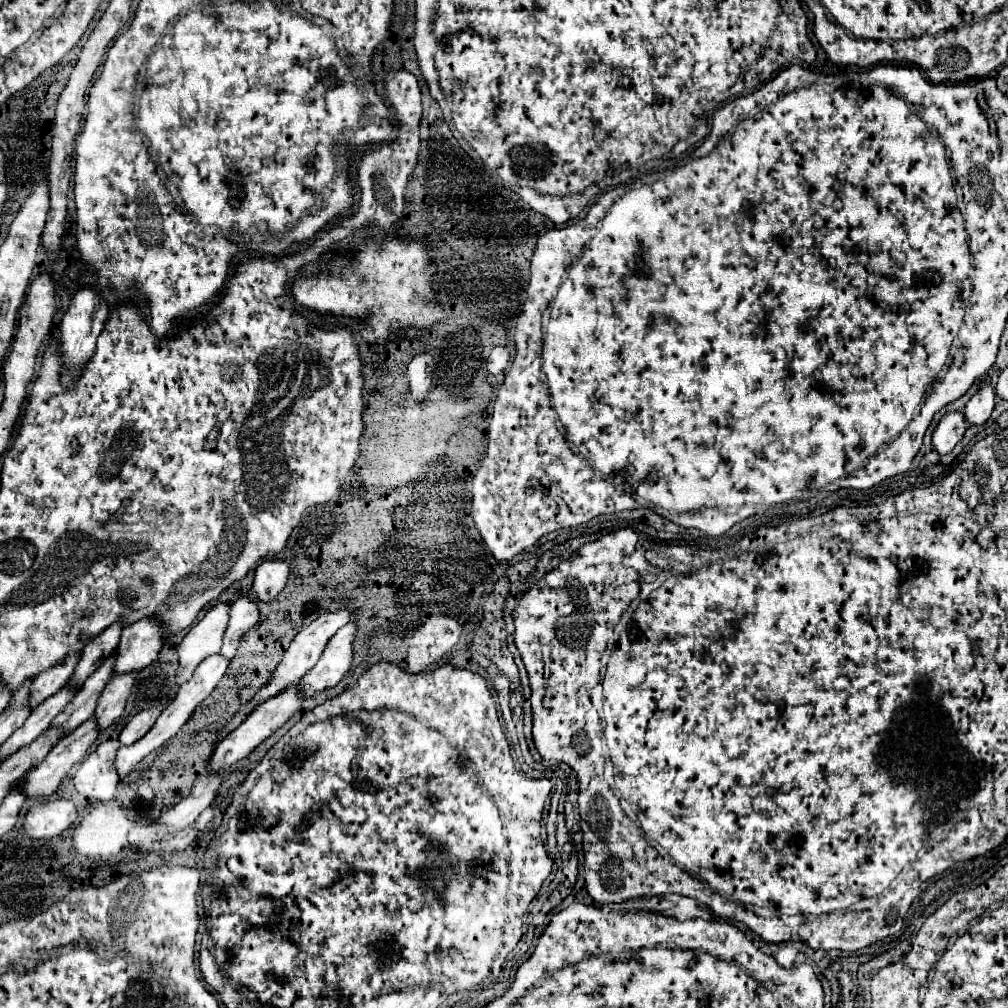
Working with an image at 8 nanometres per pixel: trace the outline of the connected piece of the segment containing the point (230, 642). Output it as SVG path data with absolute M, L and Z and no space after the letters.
M240 597L230 605L230 621L224 633L224 643L222 643L222 655L226 655L226 659L230 661L236 653L236 647L240 643L240 639L244 637L244 633L248 629L252 629L252 625L260 619L260 611L258 611L258 603L248 599L248 597Z

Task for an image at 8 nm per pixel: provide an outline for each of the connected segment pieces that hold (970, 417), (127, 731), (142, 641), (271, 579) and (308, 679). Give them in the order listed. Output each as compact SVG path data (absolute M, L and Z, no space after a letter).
M990 385L982 387L982 389L966 403L966 409L964 409L966 421L968 421L970 425L984 425L984 423L990 419L992 411L994 411L994 405L996 405L996 391L994 391L994 387L990 387Z
M160 703L160 705L154 707L154 709L148 709L148 711L142 711L142 713L134 715L134 717L128 721L128 725L124 727L124 731L120 733L120 743L122 743L122 745L132 745L132 743L136 743L144 733L148 733L148 731L152 729L152 725L154 725L156 719L160 717L162 709L164 709L164 703Z
M152 617L126 627L116 647L114 675L142 671L158 657L162 647L164 637L160 633L160 623L154 621Z
M268 559L258 565L252 581L252 591L258 601L268 603L284 589L286 579L288 579L288 565L284 561Z
M348 623L328 641L320 661L300 681L304 699L310 699L314 693L338 685L338 681L348 673L352 663L352 639L354 623Z

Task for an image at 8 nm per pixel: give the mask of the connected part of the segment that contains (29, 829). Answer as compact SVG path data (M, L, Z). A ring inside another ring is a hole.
M56 799L34 805L34 809L24 815L24 831L32 839L46 839L62 835L78 819L76 807L68 799Z

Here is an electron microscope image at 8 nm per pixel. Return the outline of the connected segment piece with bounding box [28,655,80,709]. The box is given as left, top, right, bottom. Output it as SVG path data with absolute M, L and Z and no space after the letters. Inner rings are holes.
M72 655L68 657L68 663L62 663L62 665L56 665L44 673L40 673L32 683L30 683L30 697L28 697L28 705L30 709L36 709L44 699L52 697L56 691L60 691L68 677L72 675L76 663L78 663L78 657L80 655Z

